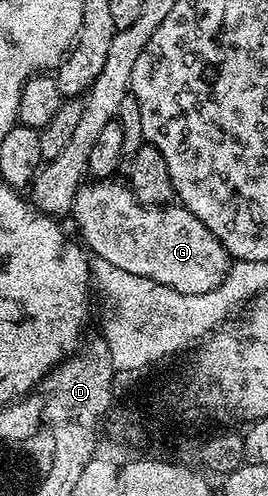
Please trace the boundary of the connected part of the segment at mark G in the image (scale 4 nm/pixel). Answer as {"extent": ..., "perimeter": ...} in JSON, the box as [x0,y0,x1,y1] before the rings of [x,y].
{"extent":[71,177,231,295],"perimeter":[[[110,177],[82,182],[71,208],[71,219],[81,230],[80,242],[90,252],[93,250],[101,263],[110,263],[115,269],[135,273],[135,277],[147,277],[159,285],[192,295],[207,293],[225,280],[231,266],[229,255],[195,213],[180,205],[138,203],[136,194],[124,182],[115,180]]]}

